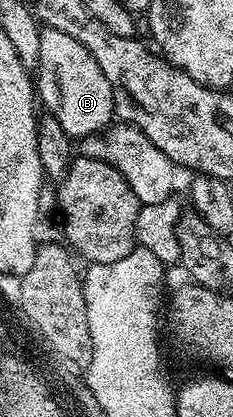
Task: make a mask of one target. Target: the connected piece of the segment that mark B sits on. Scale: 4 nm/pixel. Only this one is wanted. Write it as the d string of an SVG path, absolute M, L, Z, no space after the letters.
M45 28L41 32L39 65L36 70L36 91L63 131L81 139L105 130L115 116L113 90L102 69L84 45L64 31Z

